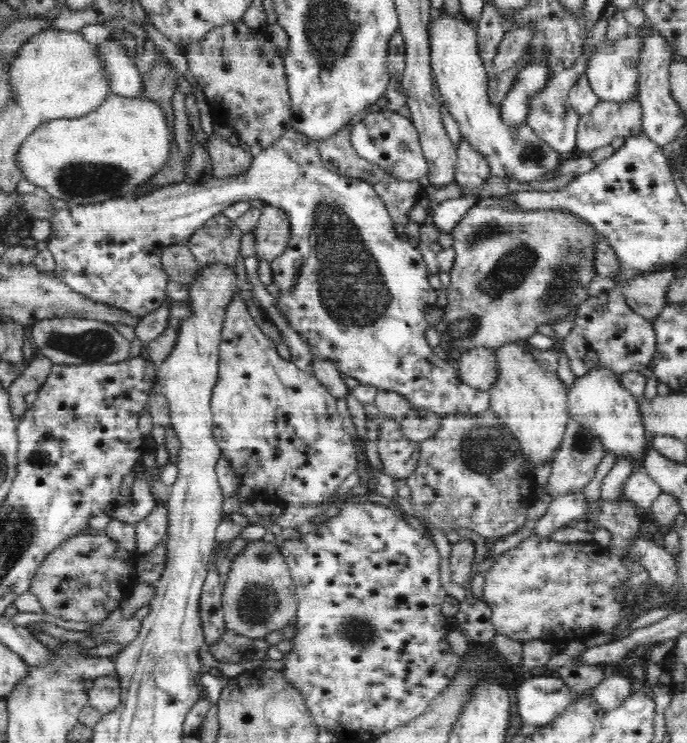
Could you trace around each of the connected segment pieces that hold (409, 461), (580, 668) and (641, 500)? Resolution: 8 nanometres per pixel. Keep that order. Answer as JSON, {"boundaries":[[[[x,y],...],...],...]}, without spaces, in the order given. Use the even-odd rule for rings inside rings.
{"boundaries":[[[[381,417],[384,420],[382,426],[378,428],[380,436],[375,443],[380,457],[380,464],[384,466],[384,474],[392,477],[394,480],[406,479],[411,476],[414,469],[417,468],[417,457],[420,454],[418,443],[408,441],[404,435],[400,434],[398,421],[388,417]]],[[[572,662],[558,670],[558,676],[575,693],[592,690],[597,684],[606,678],[606,670],[598,665]]],[[[634,470],[621,489],[620,497],[628,499],[641,511],[647,511],[661,493],[660,486],[642,470]]]]}

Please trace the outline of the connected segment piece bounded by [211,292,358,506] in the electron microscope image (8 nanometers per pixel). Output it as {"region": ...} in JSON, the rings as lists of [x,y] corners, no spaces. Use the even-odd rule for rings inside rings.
{"region":[[[240,292],[235,294],[235,298],[231,300],[231,303],[228,303],[227,312],[224,315],[220,344],[219,374],[217,384],[212,391],[211,412],[213,415],[212,432],[218,446],[220,446],[221,453],[230,460],[230,466],[232,466],[234,473],[238,474],[238,478],[242,480],[242,485],[246,484],[251,489],[254,488],[256,492],[272,494],[272,498],[280,498],[280,500],[296,504],[296,506],[308,506],[308,504],[322,502],[328,494],[334,494],[342,486],[345,479],[357,469],[357,450],[352,437],[350,437],[350,433],[344,427],[344,422],[338,413],[336,400],[330,395],[330,391],[320,383],[320,380],[317,380],[312,374],[300,370],[291,360],[281,358],[278,354],[276,342],[266,336],[266,334],[263,334],[256,323],[254,323],[254,318],[248,313],[246,299],[240,295]]]}

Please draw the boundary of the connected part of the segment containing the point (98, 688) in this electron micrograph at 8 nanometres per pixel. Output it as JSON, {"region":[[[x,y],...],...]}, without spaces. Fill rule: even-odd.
{"region":[[[116,673],[94,679],[87,690],[89,704],[103,715],[114,712],[121,702],[121,686]]]}

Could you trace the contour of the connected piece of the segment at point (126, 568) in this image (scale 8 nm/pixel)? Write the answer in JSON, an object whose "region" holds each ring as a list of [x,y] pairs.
{"region":[[[80,534],[60,543],[36,569],[29,592],[35,594],[46,614],[74,622],[93,622],[108,619],[136,583],[134,578],[138,554],[130,553],[124,545],[108,535]]]}

